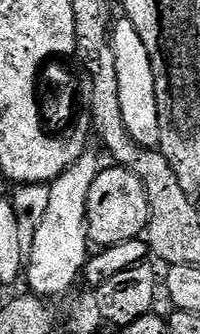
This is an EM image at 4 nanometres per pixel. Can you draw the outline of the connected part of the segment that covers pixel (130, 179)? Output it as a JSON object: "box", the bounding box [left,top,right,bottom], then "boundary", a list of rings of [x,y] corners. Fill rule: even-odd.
{"box":[85,164,149,248],"boundary":[[[116,164],[102,168],[95,176],[95,182],[91,184],[87,196],[85,227],[89,230],[90,243],[97,248],[123,244],[123,240],[142,237],[148,225],[149,205],[145,186],[139,180],[139,176]]]}

